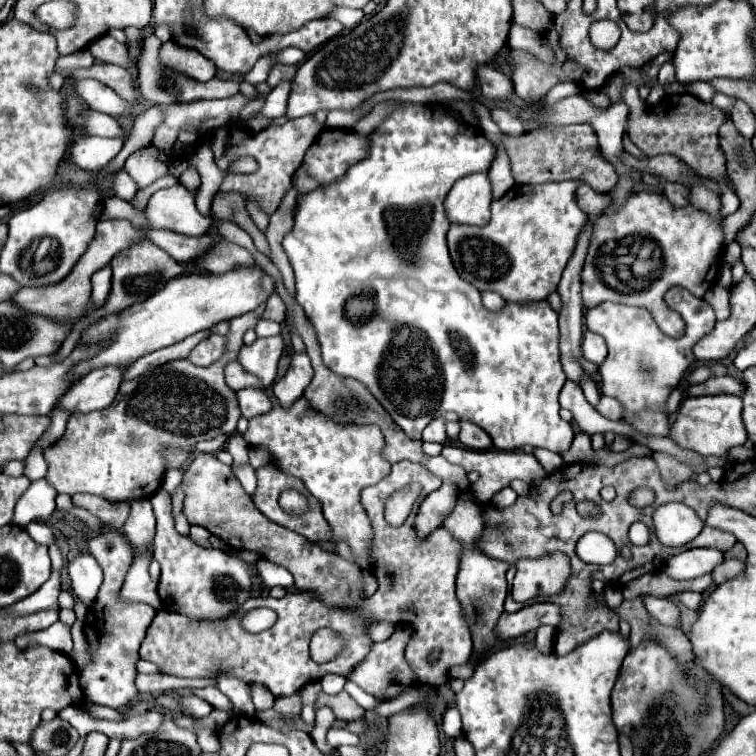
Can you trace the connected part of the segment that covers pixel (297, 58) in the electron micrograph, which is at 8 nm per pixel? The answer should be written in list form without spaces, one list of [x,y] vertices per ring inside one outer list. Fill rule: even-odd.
[[[289,47],[289,49],[285,49],[285,51],[279,51],[275,61],[277,64],[298,65],[305,57],[307,57],[305,51],[301,51],[301,49],[297,49],[297,47]]]

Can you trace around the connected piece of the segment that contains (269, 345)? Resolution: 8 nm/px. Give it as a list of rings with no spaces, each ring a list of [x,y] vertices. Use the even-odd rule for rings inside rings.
[[[281,335],[267,339],[257,337],[253,345],[243,345],[238,361],[249,373],[259,377],[263,389],[269,389],[277,377],[277,363],[283,355],[283,347],[285,343]]]

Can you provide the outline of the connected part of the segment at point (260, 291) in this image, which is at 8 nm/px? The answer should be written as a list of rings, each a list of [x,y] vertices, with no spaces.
[[[253,265],[253,269],[233,269],[233,273],[219,273],[219,275],[213,273],[181,275],[169,281],[161,291],[157,291],[147,301],[131,305],[129,309],[123,309],[121,313],[109,315],[101,319],[97,325],[91,325],[83,333],[81,341],[105,343],[111,339],[111,345],[101,353],[97,353],[93,359],[77,365],[75,373],[83,377],[91,369],[99,369],[107,365],[131,365],[133,361],[137,361],[137,357],[143,357],[145,353],[153,353],[155,349],[161,349],[165,345],[173,345],[189,337],[189,333],[193,335],[203,329],[211,329],[221,321],[231,321],[233,317],[257,309],[261,303],[269,299],[273,291],[275,291],[275,279],[267,275],[259,265]]]

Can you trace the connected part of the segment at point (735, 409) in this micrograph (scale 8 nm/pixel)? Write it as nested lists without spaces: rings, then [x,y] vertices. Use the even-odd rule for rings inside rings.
[[[709,395],[709,397],[687,397],[677,413],[671,427],[671,439],[685,447],[701,453],[703,457],[727,457],[729,449],[743,445],[747,433],[741,421],[743,401],[737,395]]]

